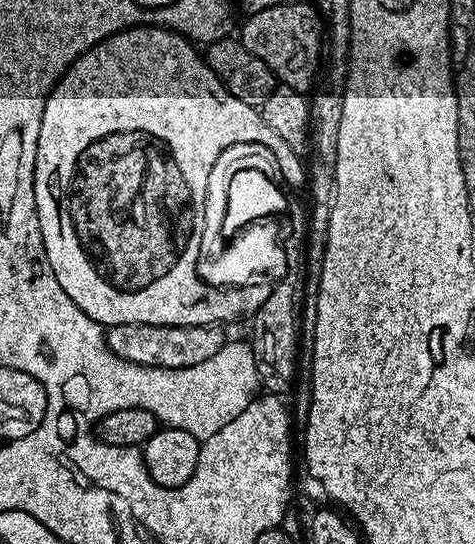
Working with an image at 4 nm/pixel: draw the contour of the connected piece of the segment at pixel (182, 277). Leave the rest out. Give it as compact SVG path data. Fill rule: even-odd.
M132 27L112 35L102 43L90 48L80 55L66 71L63 78L51 89L45 101L45 109L41 113L41 133L37 137L37 157L35 158L35 208L41 225L41 237L45 245L45 253L49 265L53 269L53 277L57 277L57 285L65 289L65 293L93 321L107 327L125 325L126 323L144 323L145 325L228 325L234 319L246 320L254 316L261 305L265 305L265 297L269 297L272 284L267 281L251 281L244 286L214 287L198 275L199 242L202 241L202 227L205 224L205 201L209 173L213 173L215 159L221 157L225 149L242 143L261 145L273 161L277 161L280 180L288 188L299 187L308 182L309 175L300 156L273 129L263 126L262 118L257 117L256 110L244 101L239 101L233 93L227 91L222 81L211 71L210 65L202 54L195 52L183 36L174 31L166 31L164 27Z

